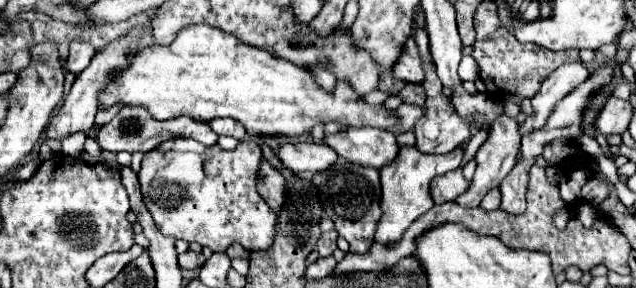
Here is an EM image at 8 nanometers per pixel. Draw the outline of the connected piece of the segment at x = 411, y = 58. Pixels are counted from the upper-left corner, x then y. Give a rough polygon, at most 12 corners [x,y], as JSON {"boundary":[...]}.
{"boundary":[[413,38],[403,44],[389,74],[399,80],[423,82],[423,68]]}

